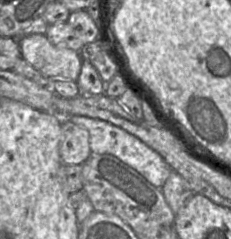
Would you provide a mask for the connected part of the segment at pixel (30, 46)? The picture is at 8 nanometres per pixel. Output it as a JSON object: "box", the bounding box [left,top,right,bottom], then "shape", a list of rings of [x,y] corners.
{"box":[18,34,82,81],"shape":[[[30,34],[18,39],[22,58],[50,79],[76,81],[82,58],[78,51],[53,44],[44,34]]]}

